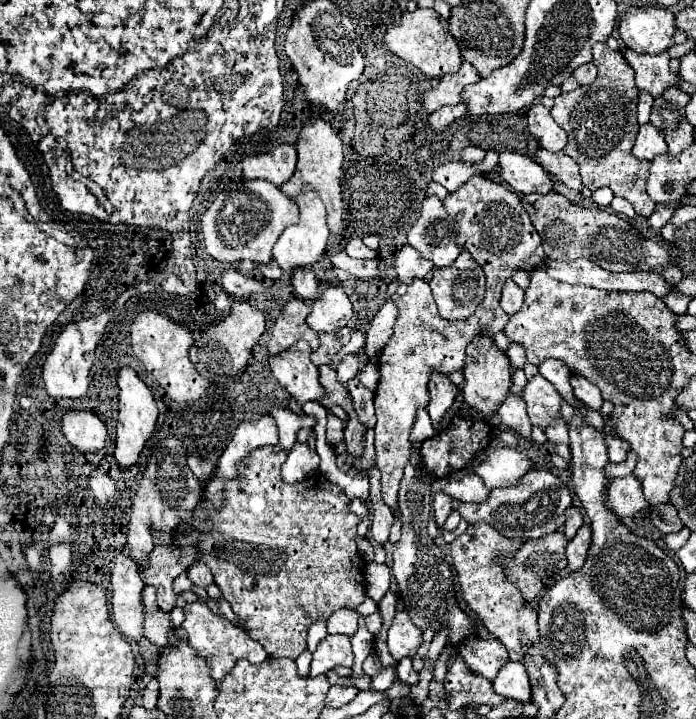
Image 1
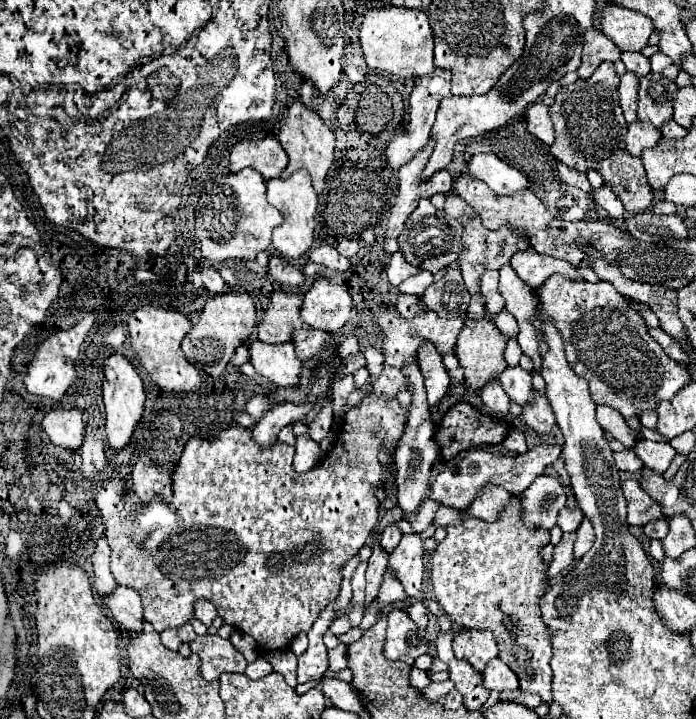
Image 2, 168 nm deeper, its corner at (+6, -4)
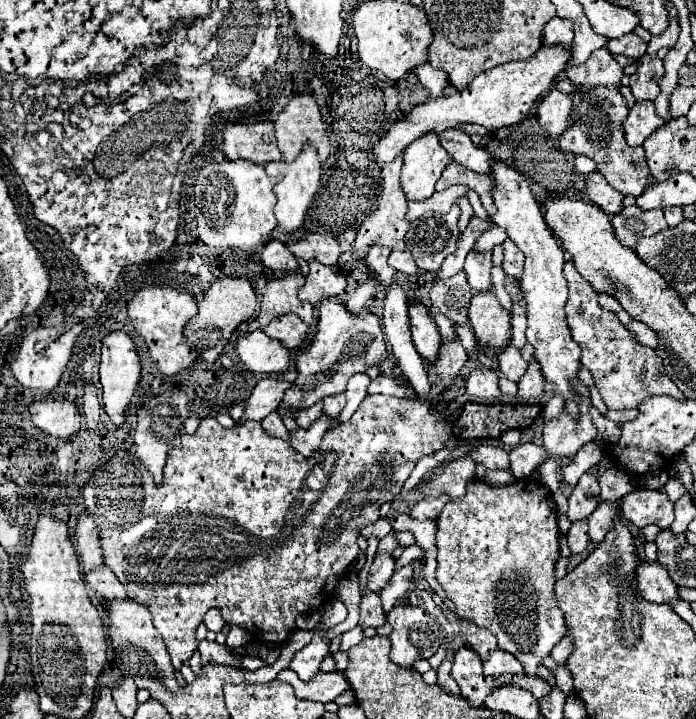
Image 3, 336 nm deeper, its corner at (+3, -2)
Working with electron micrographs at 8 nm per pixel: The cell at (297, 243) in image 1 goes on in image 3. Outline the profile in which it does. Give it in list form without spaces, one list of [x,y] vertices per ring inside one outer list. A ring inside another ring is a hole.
[[[304,145],[304,151],[300,151],[300,155],[286,163],[286,161],[272,161],[266,165],[266,173],[276,177],[280,175],[280,181],[276,185],[276,197],[278,197],[278,203],[274,207],[274,215],[278,219],[278,227],[284,231],[284,233],[292,233],[296,229],[302,227],[302,221],[304,221],[304,215],[318,191],[318,183],[320,183],[320,169],[322,169],[322,163],[320,163],[320,157],[316,153],[316,147],[312,145]]]

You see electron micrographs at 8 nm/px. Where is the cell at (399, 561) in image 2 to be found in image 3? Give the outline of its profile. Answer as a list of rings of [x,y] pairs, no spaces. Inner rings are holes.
[[[406,565],[402,569],[398,569],[392,575],[392,581],[384,587],[380,599],[382,599],[382,609],[384,613],[390,613],[390,609],[394,607],[394,603],[398,599],[402,599],[410,589],[414,587],[414,567]]]

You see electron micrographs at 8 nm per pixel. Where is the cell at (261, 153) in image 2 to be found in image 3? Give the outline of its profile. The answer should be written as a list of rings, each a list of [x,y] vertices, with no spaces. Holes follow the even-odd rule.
[[[270,121],[228,125],[224,129],[224,153],[232,161],[248,159],[258,165],[282,159],[274,137],[274,125]]]

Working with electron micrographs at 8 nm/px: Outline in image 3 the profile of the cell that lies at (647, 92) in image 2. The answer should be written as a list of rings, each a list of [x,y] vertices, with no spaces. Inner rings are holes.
[[[642,55],[638,59],[636,73],[630,75],[630,89],[636,101],[650,99],[654,101],[660,93],[660,79],[664,77],[664,67],[662,59],[656,55]]]

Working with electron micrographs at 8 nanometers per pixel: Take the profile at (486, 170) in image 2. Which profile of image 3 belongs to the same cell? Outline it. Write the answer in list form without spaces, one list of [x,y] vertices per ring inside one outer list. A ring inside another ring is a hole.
[[[448,129],[440,135],[440,145],[452,155],[452,159],[476,173],[490,173],[490,163],[492,157],[488,151],[478,149],[476,145],[472,145],[470,137],[460,131],[460,129]]]

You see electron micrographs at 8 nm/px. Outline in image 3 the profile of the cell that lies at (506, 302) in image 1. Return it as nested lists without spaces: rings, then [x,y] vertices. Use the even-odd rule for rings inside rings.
[[[470,249],[470,253],[466,255],[464,271],[470,287],[476,291],[490,289],[490,269],[492,269],[490,257],[492,257],[490,251],[474,251],[474,249]]]

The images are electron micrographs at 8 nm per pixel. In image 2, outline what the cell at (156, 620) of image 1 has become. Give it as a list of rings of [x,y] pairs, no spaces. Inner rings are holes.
[[[119,585],[115,589],[115,593],[103,601],[109,611],[113,613],[113,617],[117,619],[117,623],[131,631],[137,633],[143,627],[143,605],[141,605],[141,595],[137,595],[137,591]]]

